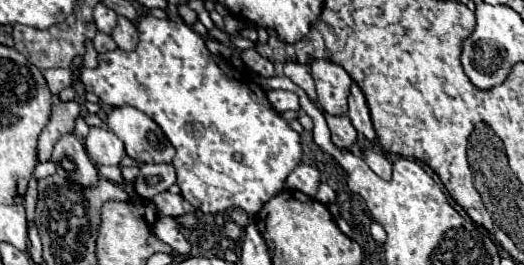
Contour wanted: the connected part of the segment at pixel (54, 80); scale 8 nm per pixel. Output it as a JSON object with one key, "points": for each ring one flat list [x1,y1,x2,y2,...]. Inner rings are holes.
{"points":[[77,56,74,58,70,68,50,68,50,70,44,70,44,78,50,86,50,92,52,94,58,94,62,88,68,88,70,82,72,82,72,72,83,61,83,56]]}

